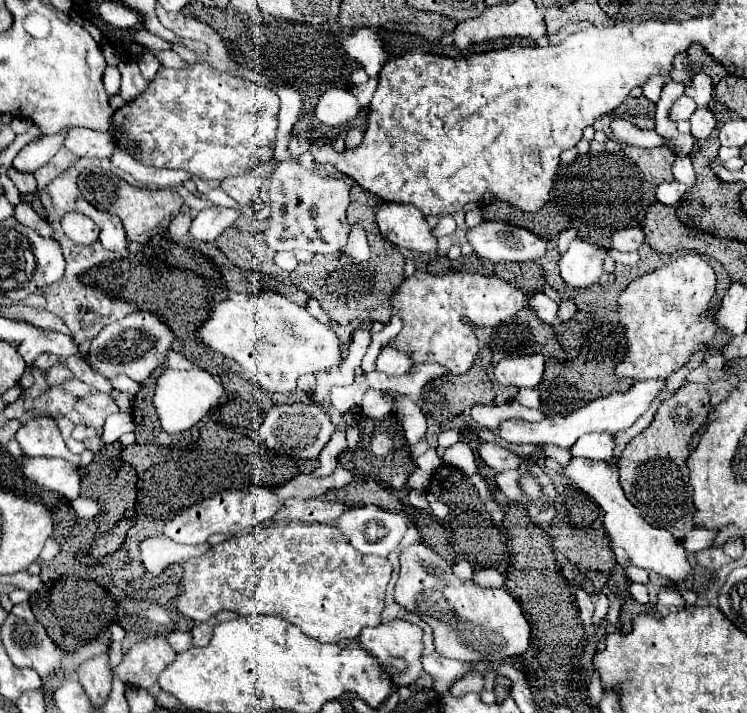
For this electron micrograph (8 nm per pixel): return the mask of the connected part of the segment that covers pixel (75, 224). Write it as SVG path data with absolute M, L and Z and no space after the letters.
M70 211L62 217L62 229L74 243L80 245L90 245L98 241L98 233L100 233L98 225L90 217L76 211Z

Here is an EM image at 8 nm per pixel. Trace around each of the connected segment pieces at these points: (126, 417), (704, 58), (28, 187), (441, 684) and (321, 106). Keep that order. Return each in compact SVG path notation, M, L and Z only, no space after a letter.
M114 413L106 419L106 425L104 425L104 433L102 433L102 439L106 443L114 443L120 439L120 435L124 433L132 433L134 431L134 421L132 421L132 415L130 413Z
M692 43L686 53L688 53L688 73L690 75L708 73L712 83L718 83L720 79L728 75L728 71L722 65L718 65L698 43Z
M8 167L6 175L12 179L12 183L16 185L16 189L18 189L22 195L32 193L32 187L36 187L36 179L34 179L30 173L24 173L24 171L18 171L18 169L14 169L14 167Z
M436 651L430 655L424 655L422 665L424 665L424 671L436 677L434 689L442 695L448 695L448 689L454 685L454 681L472 669L470 663L458 663L454 659L446 659Z
M330 89L320 97L316 105L316 117L328 127L340 127L354 119L358 109L360 105L348 89Z

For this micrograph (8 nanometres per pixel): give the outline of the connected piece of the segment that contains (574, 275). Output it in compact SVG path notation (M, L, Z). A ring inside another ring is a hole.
M574 239L560 259L562 279L572 287L590 287L604 273L606 249L596 243Z

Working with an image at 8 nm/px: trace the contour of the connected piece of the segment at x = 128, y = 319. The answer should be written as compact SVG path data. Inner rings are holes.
M132 311L124 319L106 325L92 341L90 347L90 361L88 365L100 373L102 377L114 377L114 373L126 373L128 377L134 377L134 381L142 383L146 381L154 369L158 369L164 361L168 351L174 345L174 333L170 327L160 321L152 311Z

